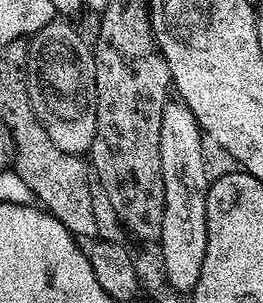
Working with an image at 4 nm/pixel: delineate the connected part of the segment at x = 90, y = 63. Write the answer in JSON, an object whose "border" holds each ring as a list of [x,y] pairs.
{"border":[[[56,21],[45,25],[36,35],[30,36],[27,48],[27,88],[33,113],[41,121],[49,141],[70,155],[86,156],[93,145],[97,133],[97,69],[95,53],[90,42],[87,43],[70,27],[70,22]]]}

